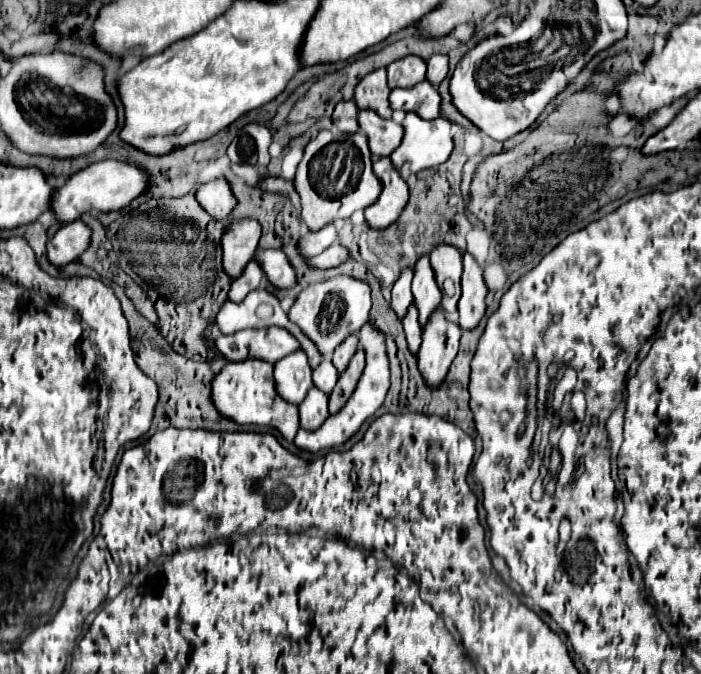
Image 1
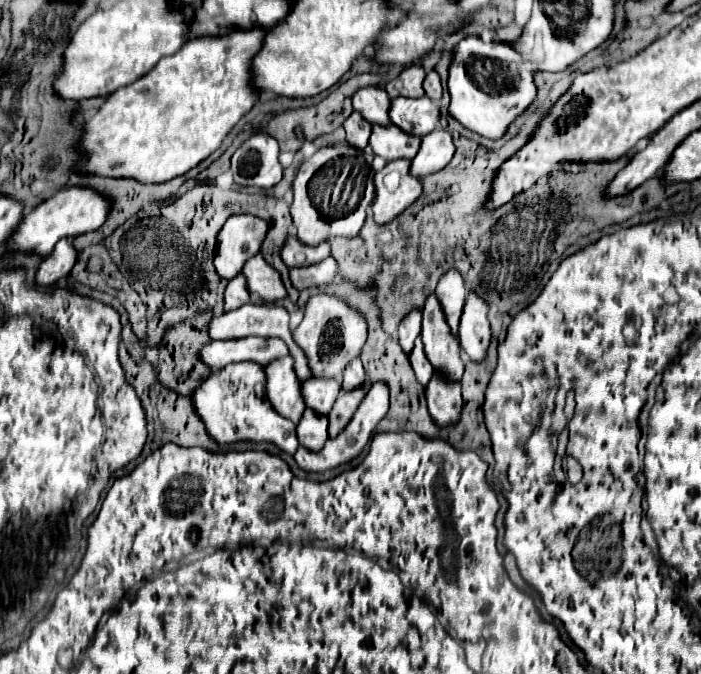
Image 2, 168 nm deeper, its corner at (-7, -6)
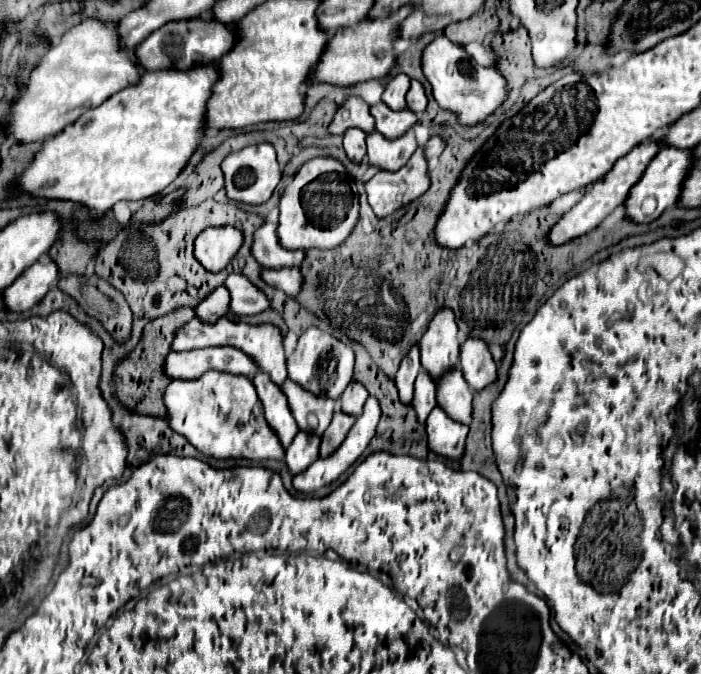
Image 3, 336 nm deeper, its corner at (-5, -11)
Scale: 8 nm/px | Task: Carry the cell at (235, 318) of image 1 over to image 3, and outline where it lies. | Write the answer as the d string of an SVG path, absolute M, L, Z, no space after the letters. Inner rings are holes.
M196 318L180 326L174 334L172 340L172 350L182 352L182 350L196 350L196 348L210 348L210 346L232 346L240 348L246 356L250 356L260 372L266 372L274 384L282 384L288 378L286 372L286 356L284 356L284 346L282 346L282 336L280 330L272 324L260 324L260 326L250 326L242 322L232 322L228 318L220 318L216 324L204 324L202 320L198 322Z

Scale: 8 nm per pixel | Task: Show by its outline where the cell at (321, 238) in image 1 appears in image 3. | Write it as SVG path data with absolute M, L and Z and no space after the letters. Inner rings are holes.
M264 222L254 232L254 242L250 246L250 254L256 258L256 262L262 268L284 268L284 266L298 266L300 260L304 260L302 250L286 250L280 248L280 242L276 240L276 224L268 226L272 222Z

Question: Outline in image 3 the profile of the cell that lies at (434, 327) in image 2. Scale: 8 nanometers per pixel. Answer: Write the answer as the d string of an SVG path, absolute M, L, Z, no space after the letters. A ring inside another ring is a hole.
M456 370L444 384L436 384L438 388L438 406L456 422L470 426L472 420L472 388L464 380L462 372Z

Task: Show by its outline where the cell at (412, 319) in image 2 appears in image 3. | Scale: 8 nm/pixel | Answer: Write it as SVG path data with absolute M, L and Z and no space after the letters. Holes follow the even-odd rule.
M412 348L412 352L408 352L408 356L404 358L404 364L400 364L400 370L396 374L396 388L402 404L412 404L414 380L418 372L420 372L420 354L416 352L416 348Z

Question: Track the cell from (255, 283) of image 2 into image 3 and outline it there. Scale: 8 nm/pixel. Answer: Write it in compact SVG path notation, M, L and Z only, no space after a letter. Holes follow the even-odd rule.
M230 274L224 280L224 286L230 292L230 312L236 316L254 316L268 308L268 298L254 288L246 276Z

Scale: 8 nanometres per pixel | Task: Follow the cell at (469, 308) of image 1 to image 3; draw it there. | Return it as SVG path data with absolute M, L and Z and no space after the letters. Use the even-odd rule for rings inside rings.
M466 340L460 350L460 364L466 382L476 390L484 390L496 380L496 362L482 340Z

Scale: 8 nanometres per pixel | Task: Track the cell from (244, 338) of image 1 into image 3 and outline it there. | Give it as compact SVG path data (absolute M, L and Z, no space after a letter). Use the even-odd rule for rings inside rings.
M204 348L188 352L170 352L164 360L164 374L170 380L194 380L208 370L230 374L254 374L256 364L236 348Z

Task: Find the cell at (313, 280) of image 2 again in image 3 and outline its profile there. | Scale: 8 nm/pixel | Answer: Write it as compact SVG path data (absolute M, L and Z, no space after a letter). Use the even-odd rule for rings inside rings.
M294 266L292 268L276 268L276 270L264 268L260 272L260 276L268 286L282 290L288 296L294 296L300 290L300 270Z

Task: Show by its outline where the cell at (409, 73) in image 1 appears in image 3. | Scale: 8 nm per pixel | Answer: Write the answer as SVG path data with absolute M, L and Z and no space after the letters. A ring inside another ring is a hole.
M398 74L388 80L386 90L382 94L382 102L392 110L402 110L406 106L406 92L410 88L410 78L406 74Z

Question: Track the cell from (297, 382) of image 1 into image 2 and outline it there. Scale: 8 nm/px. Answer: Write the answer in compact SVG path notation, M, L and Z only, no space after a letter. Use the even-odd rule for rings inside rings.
M286 355L286 359L276 359L266 367L266 377L272 407L276 407L282 417L298 423L306 403L302 397L302 381L294 371L294 359L290 355Z

